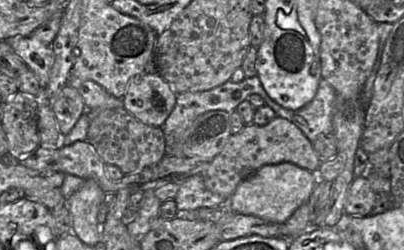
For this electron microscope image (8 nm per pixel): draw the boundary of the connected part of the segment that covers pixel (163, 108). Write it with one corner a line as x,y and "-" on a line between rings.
144,71
128,83
122,106
142,123
162,127
175,106
176,95
157,71

